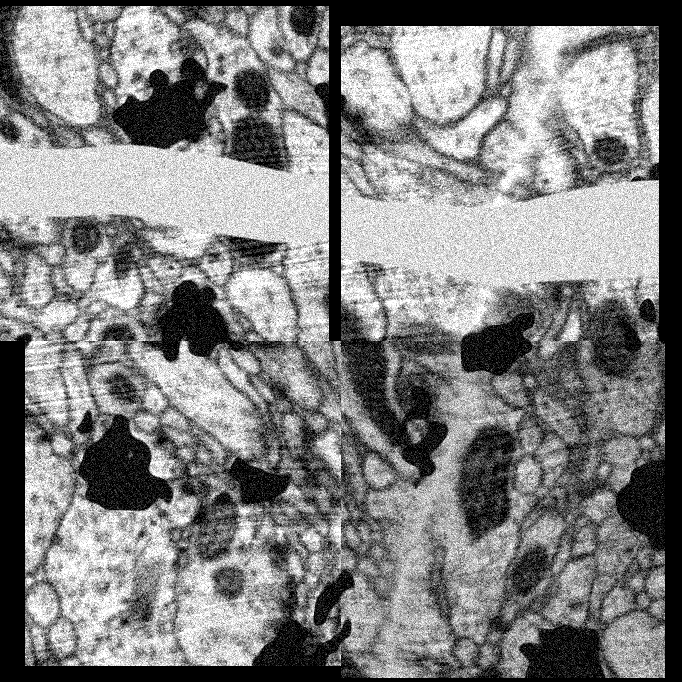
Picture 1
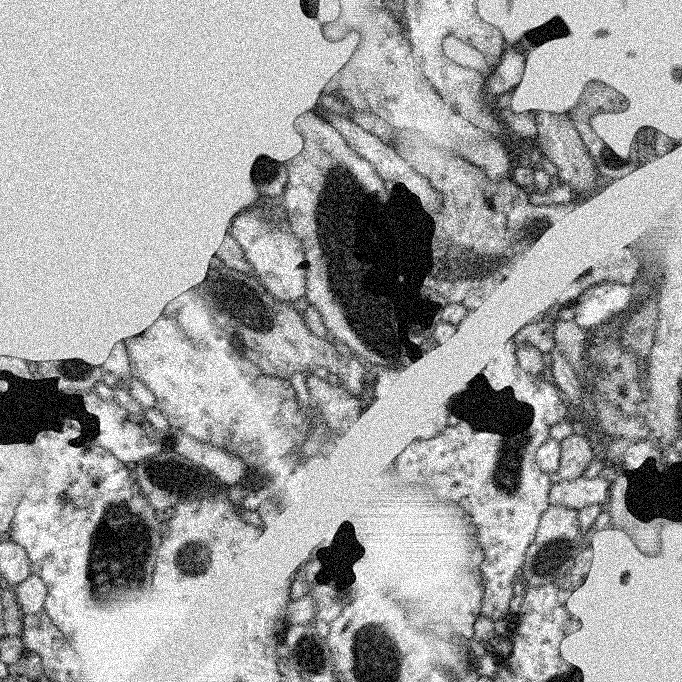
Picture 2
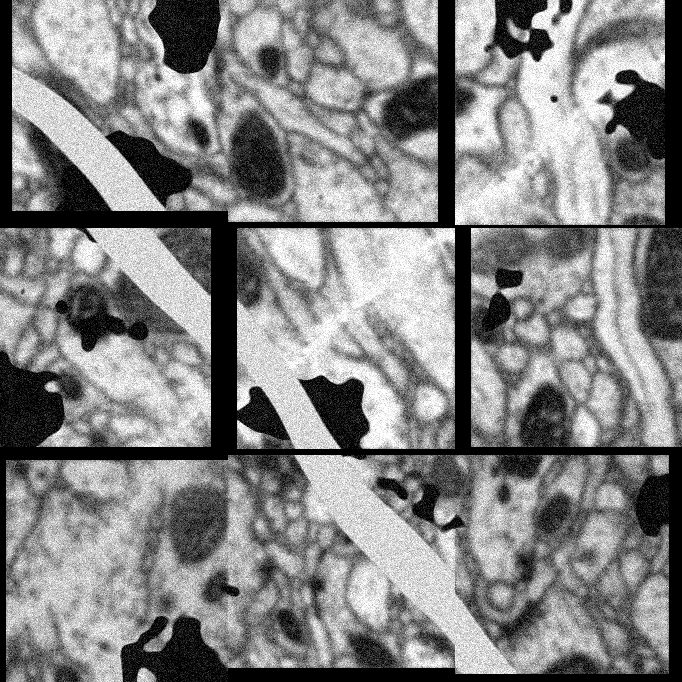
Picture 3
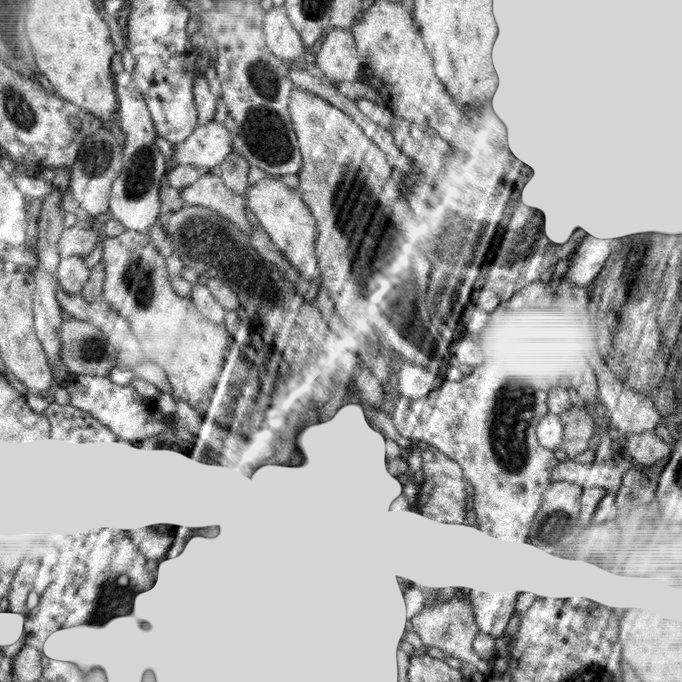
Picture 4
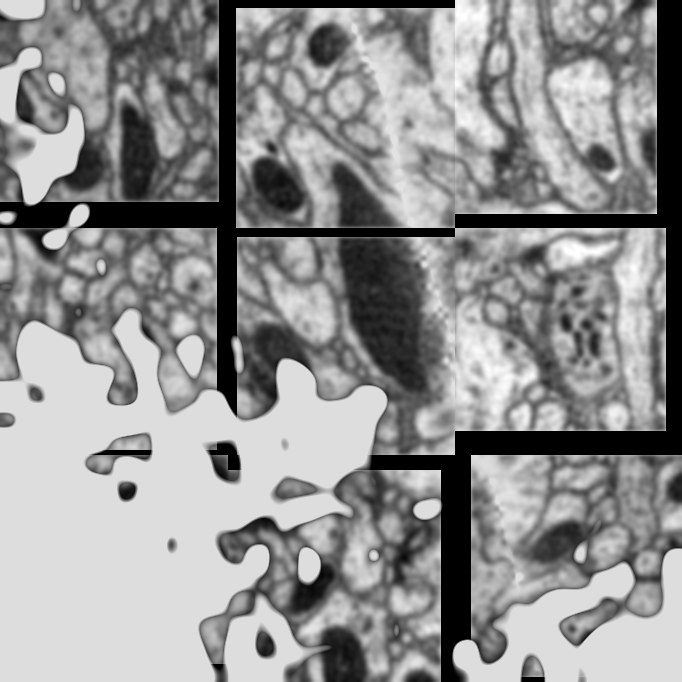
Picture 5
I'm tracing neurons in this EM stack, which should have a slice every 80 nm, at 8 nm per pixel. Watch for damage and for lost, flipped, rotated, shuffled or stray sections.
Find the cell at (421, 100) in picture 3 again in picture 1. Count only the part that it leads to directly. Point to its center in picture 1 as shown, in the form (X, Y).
(460, 140)

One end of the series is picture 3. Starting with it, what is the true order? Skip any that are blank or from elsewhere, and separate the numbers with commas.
3, 1, 4, 2, 5

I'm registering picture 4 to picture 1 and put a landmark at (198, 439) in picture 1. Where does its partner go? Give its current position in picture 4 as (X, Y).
(176, 398)

